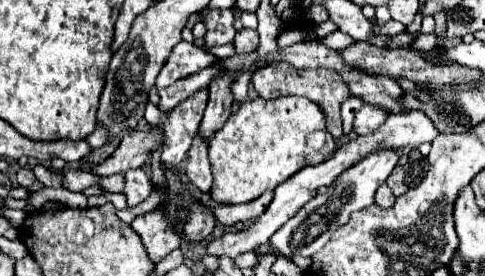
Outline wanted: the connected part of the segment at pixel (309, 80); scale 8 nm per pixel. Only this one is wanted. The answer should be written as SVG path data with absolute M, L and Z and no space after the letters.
M277 63L277 65L257 69L253 73L251 81L253 81L255 91L265 99L275 99L275 97L285 97L285 95L301 95L301 97L311 99L313 103L317 103L323 109L323 113L327 117L327 131L335 139L341 139L341 135L343 135L341 115L339 115L339 111L333 111L333 109L341 109L341 103L345 99L349 99L351 93L349 93L347 83L341 79L341 75L337 71L333 71L333 69L295 69L287 63Z

